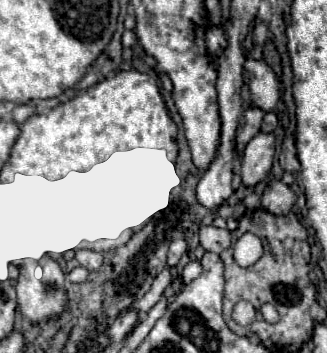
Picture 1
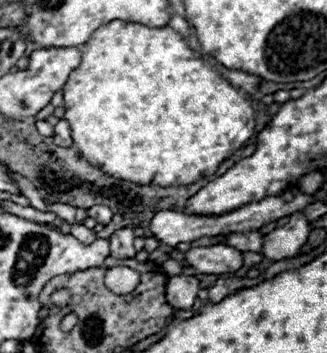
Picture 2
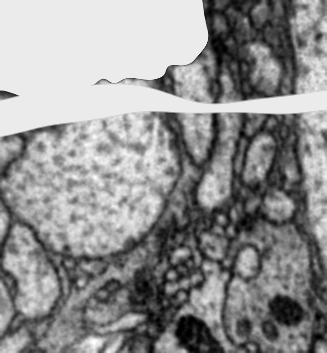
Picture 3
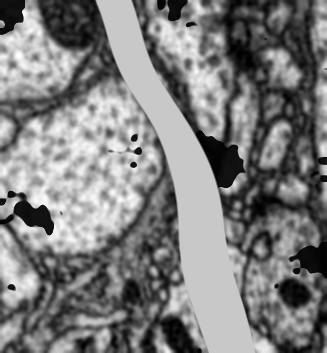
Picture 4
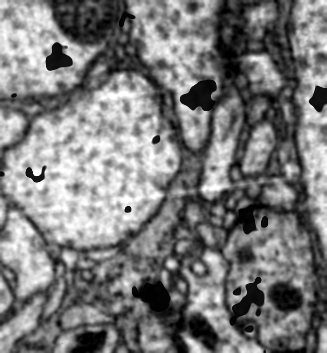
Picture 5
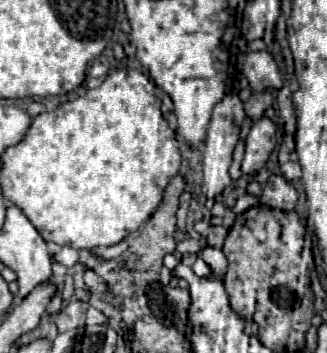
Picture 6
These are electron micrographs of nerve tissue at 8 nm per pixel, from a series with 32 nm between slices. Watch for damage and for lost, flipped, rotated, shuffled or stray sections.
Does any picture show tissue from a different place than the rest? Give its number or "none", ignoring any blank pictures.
none

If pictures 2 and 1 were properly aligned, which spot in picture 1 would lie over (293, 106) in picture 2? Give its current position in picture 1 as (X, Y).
(139, 31)

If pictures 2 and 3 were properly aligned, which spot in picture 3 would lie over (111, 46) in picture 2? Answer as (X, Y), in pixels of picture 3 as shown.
(23, 194)

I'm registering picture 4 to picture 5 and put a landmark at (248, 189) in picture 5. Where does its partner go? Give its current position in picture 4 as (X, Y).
(264, 183)

